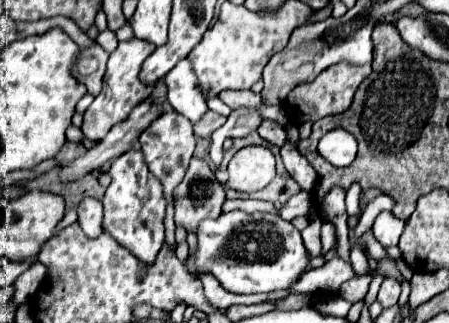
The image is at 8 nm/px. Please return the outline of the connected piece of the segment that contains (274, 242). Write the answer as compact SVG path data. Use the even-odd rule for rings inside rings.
M232 210L216 220L204 220L198 230L198 252L196 260L186 260L190 272L212 272L218 282L238 294L258 294L288 290L306 272L310 264L310 254L302 242L300 230L290 222L278 218L270 212L246 214Z

